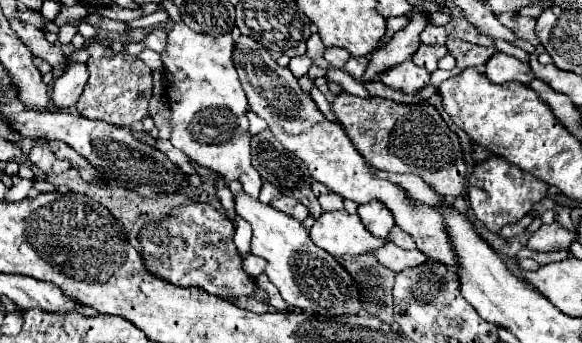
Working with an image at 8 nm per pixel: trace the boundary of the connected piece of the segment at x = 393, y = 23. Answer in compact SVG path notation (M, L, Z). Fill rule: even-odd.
M400 16L400 18L388 18L388 20L386 20L388 30L386 30L386 36L382 38L382 44L384 44L384 42L388 42L388 40L394 36L394 32L396 32L398 28L404 28L404 26L406 26L406 22L408 22L408 18L406 18L406 16Z

